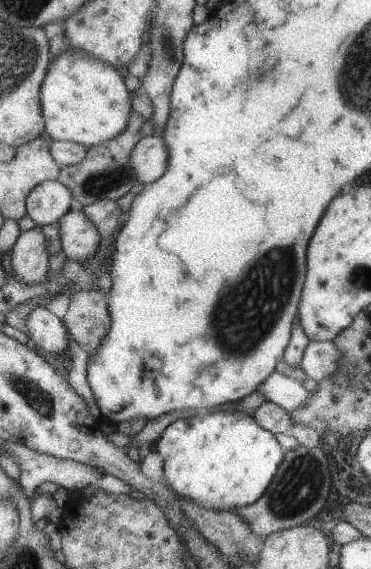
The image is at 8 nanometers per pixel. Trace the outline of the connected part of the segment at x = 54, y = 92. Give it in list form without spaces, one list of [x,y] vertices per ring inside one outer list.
[[[67,49],[49,62],[43,78],[40,98],[45,121],[44,134],[51,140],[73,141],[90,148],[125,131],[132,111],[131,92],[127,89],[119,70],[99,59],[93,59],[85,51]]]

